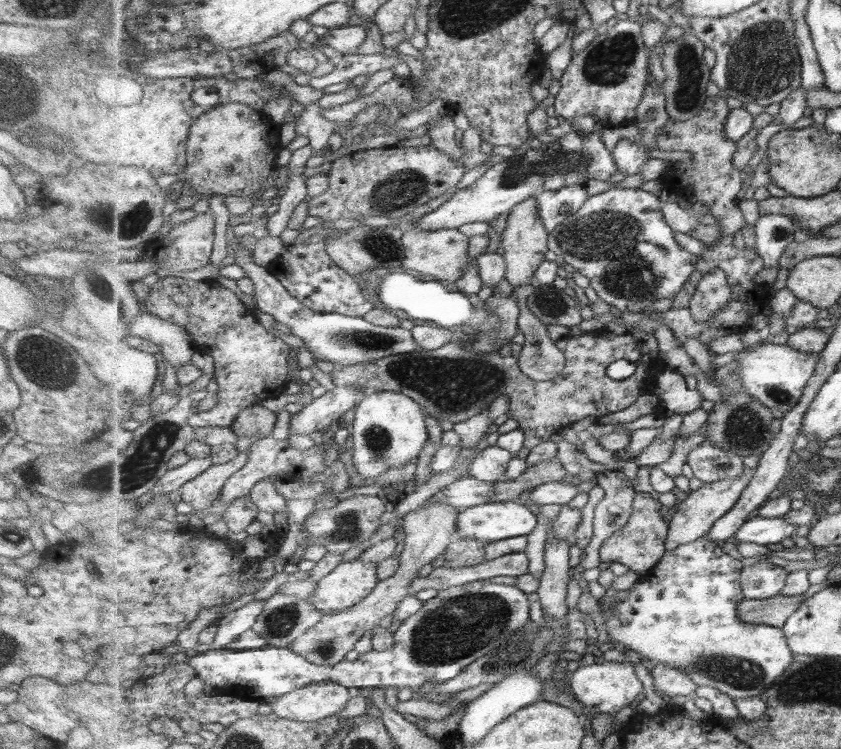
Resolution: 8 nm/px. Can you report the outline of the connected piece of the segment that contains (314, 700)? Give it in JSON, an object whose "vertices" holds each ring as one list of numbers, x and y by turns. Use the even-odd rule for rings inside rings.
{"vertices":[[325,682,295,690,269,705,281,718,317,722,339,714,351,700,349,688]]}

